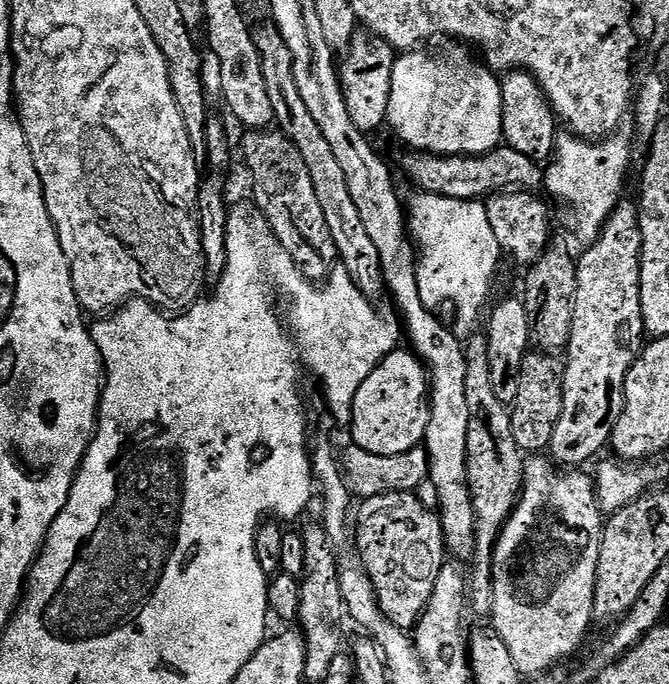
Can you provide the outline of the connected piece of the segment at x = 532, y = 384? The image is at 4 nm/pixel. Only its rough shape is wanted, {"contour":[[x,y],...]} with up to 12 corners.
{"contour":[[551,355],[520,361],[510,403],[514,442],[547,449],[564,382]]}

